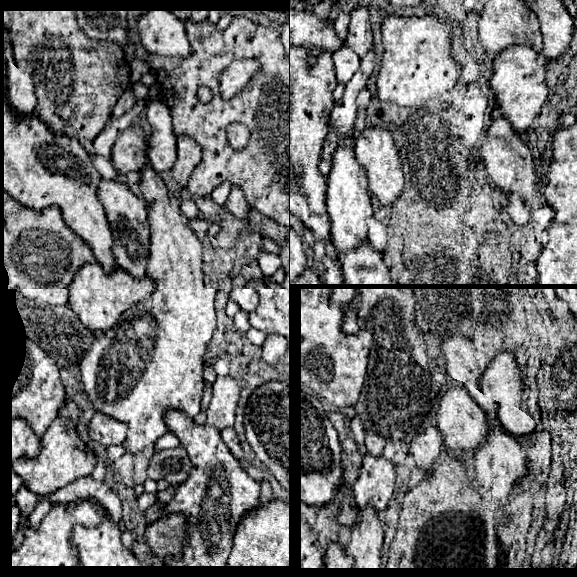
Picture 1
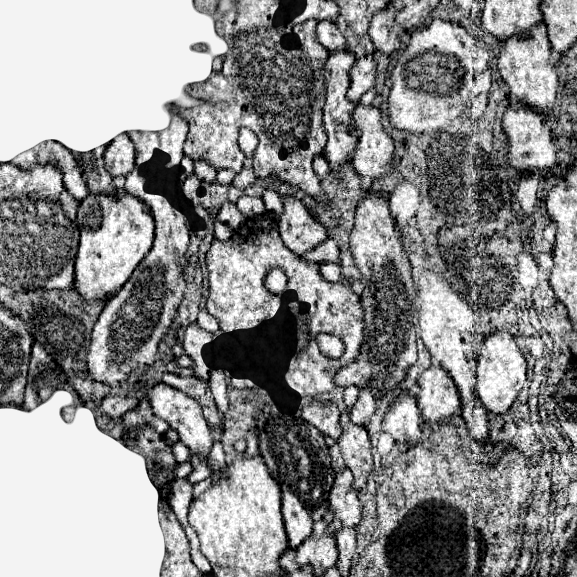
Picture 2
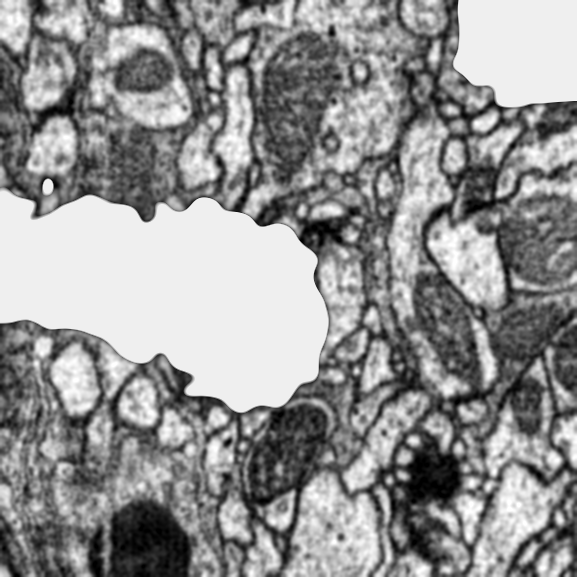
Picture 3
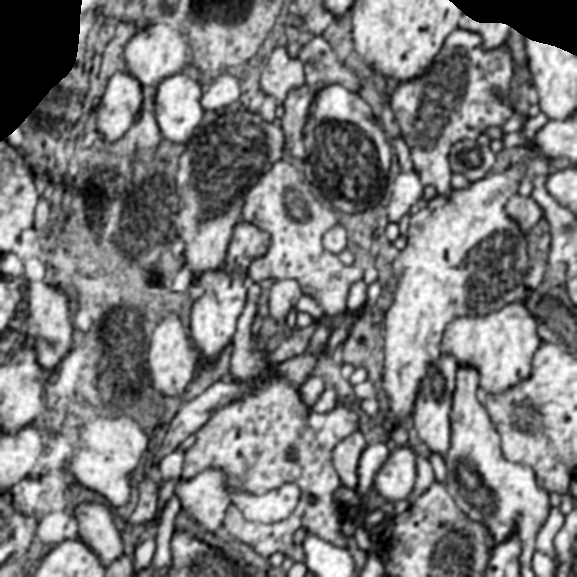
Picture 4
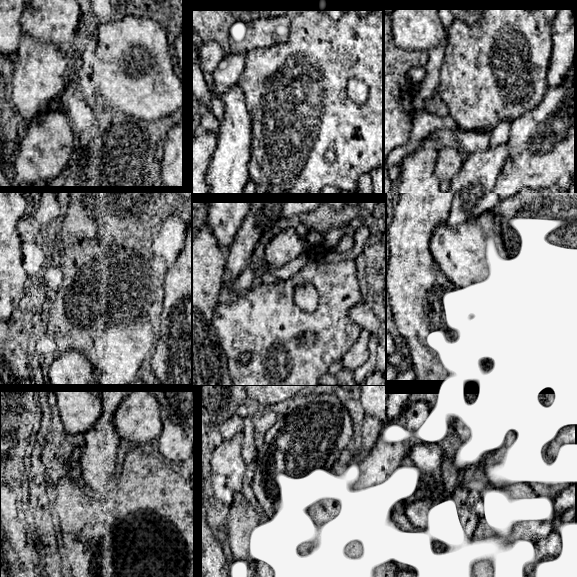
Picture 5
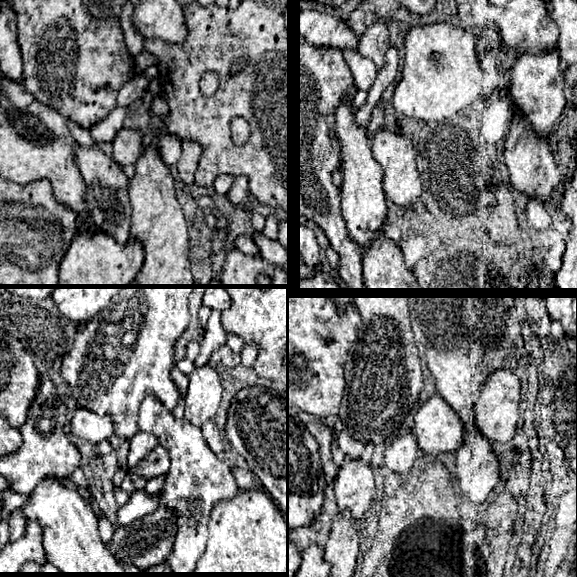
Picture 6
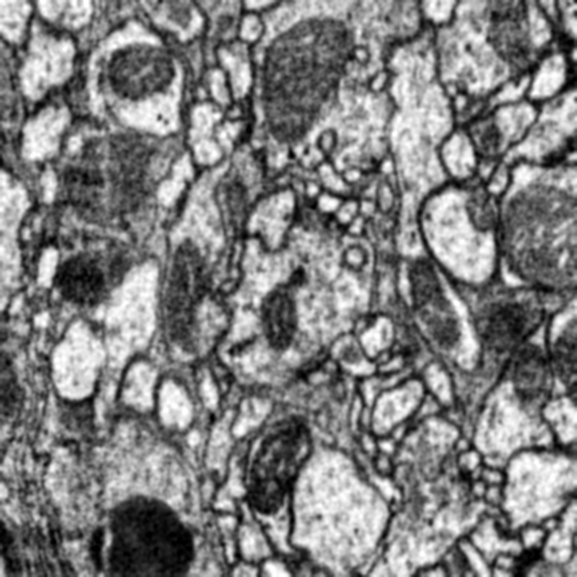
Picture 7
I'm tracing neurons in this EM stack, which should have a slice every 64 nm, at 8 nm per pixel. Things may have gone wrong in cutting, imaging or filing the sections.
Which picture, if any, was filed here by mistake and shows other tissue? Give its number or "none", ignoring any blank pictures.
none

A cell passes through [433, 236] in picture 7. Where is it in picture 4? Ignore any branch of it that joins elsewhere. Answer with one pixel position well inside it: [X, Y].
[501, 344]

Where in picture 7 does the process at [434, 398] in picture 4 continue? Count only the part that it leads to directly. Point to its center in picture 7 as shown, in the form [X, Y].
[491, 136]

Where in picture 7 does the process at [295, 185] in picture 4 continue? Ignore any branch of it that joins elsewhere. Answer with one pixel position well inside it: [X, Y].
[284, 327]

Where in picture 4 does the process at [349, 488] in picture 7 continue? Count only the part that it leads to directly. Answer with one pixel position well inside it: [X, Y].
[411, 8]

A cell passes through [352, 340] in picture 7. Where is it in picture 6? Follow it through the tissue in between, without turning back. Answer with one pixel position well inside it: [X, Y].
[216, 335]

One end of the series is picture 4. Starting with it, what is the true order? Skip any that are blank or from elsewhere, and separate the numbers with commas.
4, 1, 6, 5, 3, 2, 7

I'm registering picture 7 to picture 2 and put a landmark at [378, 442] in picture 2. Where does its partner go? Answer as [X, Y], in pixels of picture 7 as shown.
[198, 442]

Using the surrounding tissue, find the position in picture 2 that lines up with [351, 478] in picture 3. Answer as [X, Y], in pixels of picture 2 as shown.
[225, 478]

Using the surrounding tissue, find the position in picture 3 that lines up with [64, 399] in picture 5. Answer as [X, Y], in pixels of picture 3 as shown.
[63, 393]

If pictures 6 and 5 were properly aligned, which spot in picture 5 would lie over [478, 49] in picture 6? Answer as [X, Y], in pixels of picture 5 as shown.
[98, 43]

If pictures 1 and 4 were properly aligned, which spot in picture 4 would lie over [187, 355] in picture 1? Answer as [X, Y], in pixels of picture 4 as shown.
[417, 259]

